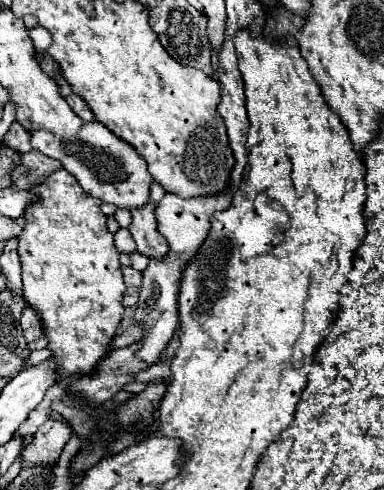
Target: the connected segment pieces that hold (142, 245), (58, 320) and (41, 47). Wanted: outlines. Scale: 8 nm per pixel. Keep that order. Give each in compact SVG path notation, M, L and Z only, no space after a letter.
M148 201L148 205L140 209L130 209L132 213L132 223L130 223L130 233L140 249L140 253L148 257L164 257L168 253L166 239L158 235L156 231L156 217L154 217L154 203Z
M66 169L50 173L40 185L34 185L30 191L40 195L40 201L24 211L26 225L18 243L24 299L42 317L48 347L52 349L52 357L56 357L60 379L72 373L86 375L92 373L98 361L108 353L114 331L122 321L122 295L126 291L126 283L120 271L120 253L114 247L114 235L106 227L106 215L100 211L102 201L92 199L92 195L88 195Z
M34 27L30 29L30 37L34 41L34 49L40 53L40 51L46 51L50 47L50 31L44 29L44 27Z

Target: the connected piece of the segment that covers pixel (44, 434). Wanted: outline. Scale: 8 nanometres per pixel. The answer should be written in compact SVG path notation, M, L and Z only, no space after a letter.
M50 419L34 435L32 443L22 449L22 465L50 465L58 461L60 451L74 435L70 421Z

